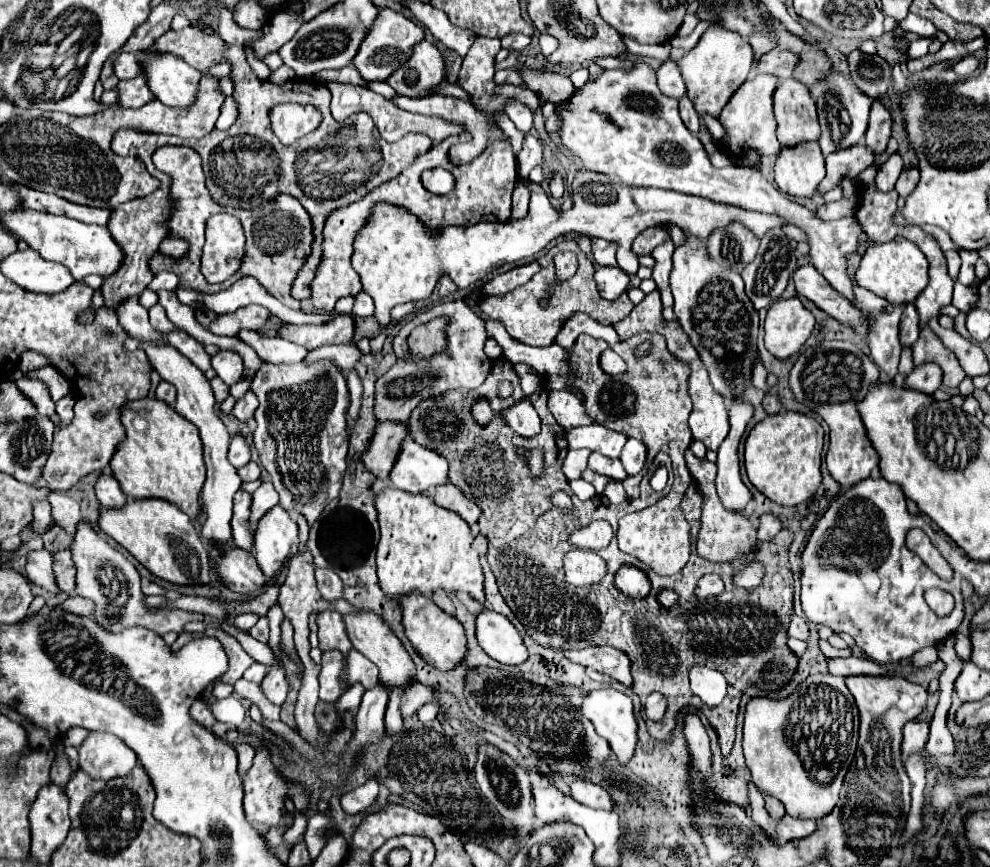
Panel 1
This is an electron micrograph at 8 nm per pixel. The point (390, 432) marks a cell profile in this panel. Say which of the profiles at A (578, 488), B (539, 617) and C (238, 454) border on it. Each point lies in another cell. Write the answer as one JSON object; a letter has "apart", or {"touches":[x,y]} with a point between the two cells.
{"A":"apart","B":{"touches":[408,429]},"C":"apart"}

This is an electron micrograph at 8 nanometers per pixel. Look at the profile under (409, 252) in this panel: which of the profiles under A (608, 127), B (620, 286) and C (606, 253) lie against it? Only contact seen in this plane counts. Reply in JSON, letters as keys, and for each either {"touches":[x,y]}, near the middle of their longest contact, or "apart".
{"A":{"touches":[686,194]},"B":{"touches":[623,270]},"C":{"touches":[610,242]}}

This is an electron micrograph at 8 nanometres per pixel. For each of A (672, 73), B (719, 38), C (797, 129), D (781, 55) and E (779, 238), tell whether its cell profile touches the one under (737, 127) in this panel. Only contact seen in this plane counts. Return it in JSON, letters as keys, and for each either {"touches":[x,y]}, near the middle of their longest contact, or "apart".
{"A":"apart","B":{"touches":[732,94]},"C":{"touches":[775,116]},"D":{"touches":[767,73]},"E":"apart"}

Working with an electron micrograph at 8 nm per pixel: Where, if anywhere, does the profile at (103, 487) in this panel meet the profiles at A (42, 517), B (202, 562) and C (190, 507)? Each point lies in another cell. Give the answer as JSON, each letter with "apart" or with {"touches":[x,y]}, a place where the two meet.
{"A":"apart","B":{"touches":[116,508]},"C":{"touches":[118,484]}}

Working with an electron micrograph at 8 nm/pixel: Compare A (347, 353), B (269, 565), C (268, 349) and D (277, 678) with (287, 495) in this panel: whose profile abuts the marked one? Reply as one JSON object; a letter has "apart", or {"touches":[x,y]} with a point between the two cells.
{"A":{"touches":[311,362]},"B":{"touches":[285,509]},"C":{"touches":[283,362]},"D":"apart"}

